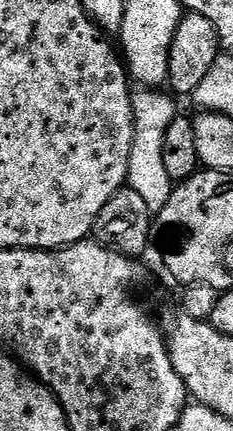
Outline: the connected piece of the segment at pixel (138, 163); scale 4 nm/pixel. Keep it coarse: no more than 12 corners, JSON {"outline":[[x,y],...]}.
{"outline":[[166,91],[134,93],[129,188],[154,215],[175,187],[164,134],[176,116]]}

